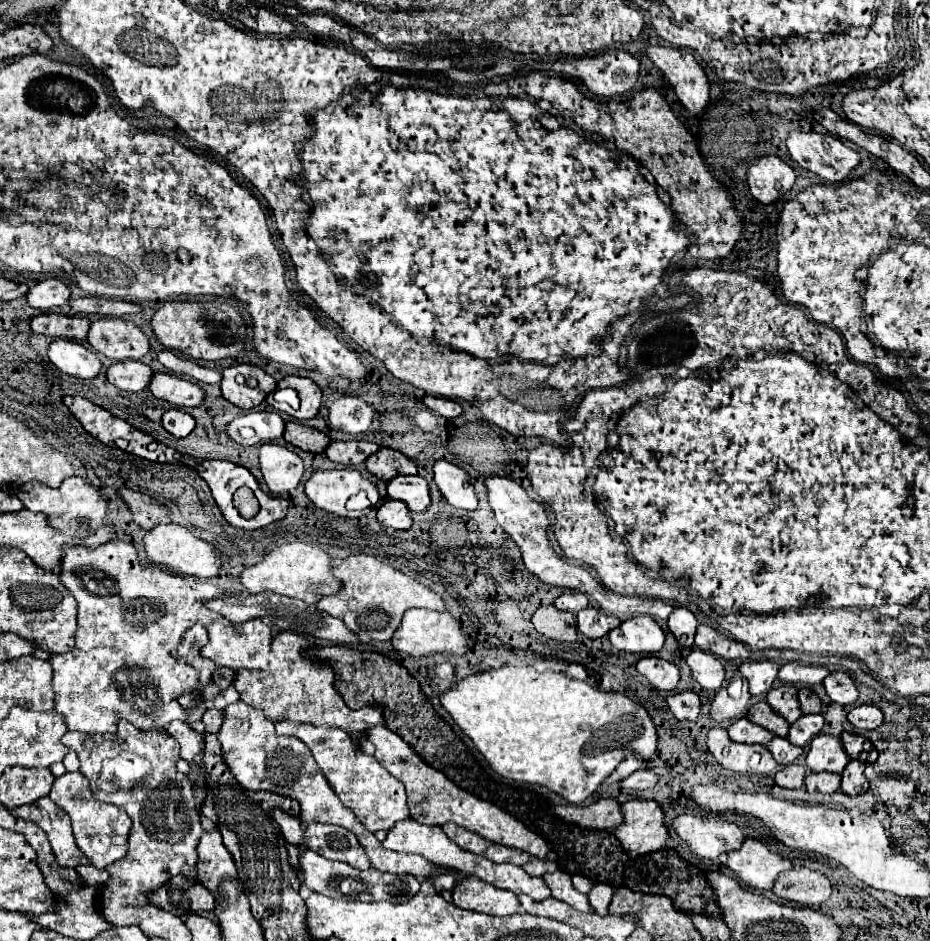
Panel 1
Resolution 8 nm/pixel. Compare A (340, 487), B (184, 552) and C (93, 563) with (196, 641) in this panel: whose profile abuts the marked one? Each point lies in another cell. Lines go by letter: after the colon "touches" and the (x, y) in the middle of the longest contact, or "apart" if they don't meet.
A: apart
B: apart
C: touches (179, 644)

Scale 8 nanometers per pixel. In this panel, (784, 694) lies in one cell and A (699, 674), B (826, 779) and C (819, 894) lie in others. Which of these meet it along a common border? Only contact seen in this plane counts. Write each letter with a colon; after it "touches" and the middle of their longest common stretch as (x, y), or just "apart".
A: apart
B: apart
C: apart

